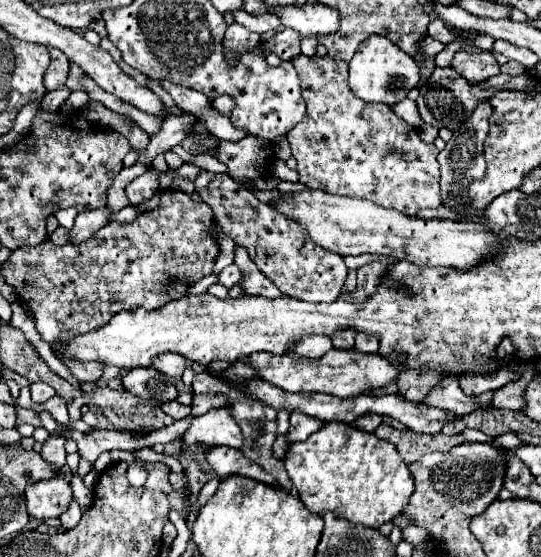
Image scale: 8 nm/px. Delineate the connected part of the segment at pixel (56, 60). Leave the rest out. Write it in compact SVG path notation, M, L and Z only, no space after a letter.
M47 48L47 50L49 50L49 56L51 56L51 64L45 72L45 88L55 90L59 84L63 84L67 80L69 60L63 52L57 52L57 48Z

